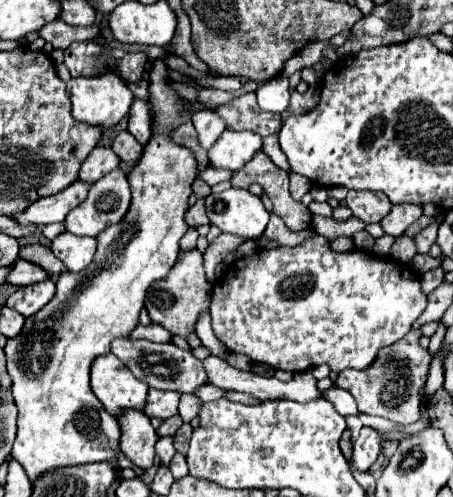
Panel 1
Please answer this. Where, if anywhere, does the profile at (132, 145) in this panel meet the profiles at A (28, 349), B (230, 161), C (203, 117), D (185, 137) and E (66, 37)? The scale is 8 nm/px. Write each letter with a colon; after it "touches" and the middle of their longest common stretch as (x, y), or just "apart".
A: touches (140, 157)
B: apart
C: apart
D: apart
E: apart

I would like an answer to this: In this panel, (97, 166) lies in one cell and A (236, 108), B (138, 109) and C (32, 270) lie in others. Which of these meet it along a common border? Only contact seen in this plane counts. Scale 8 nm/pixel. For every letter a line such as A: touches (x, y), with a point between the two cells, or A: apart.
A: apart
B: apart
C: apart

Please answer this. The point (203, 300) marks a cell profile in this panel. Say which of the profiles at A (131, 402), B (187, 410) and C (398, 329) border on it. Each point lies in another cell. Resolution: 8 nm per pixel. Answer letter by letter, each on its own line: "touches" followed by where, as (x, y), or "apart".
A: apart
B: apart
C: touches (210, 296)

